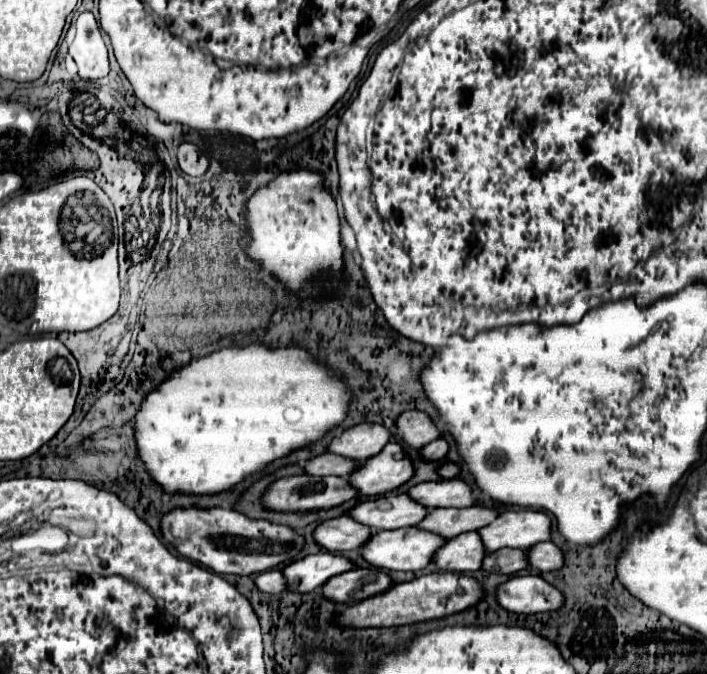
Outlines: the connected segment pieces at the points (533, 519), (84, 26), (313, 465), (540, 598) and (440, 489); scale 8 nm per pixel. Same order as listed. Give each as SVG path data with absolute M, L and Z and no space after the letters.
M529 509L505 511L493 523L479 529L479 535L489 551L503 547L529 549L551 539L551 519L547 513L533 513Z
M85 11L77 17L77 35L69 47L69 55L79 67L81 79L99 79L109 73L107 45L93 13Z
M325 453L309 461L307 473L309 475L339 475L339 477L349 477L359 469L361 461L335 455L335 453Z
M535 575L515 577L497 589L497 601L511 613L545 613L563 607L563 593Z
M459 477L419 483L409 489L409 495L429 509L435 509L435 507L473 507L475 505L475 495L473 495L471 485Z

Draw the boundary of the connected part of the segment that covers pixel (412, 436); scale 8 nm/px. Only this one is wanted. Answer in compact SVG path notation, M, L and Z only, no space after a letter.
M407 411L397 419L397 433L405 439L409 447L421 449L421 445L427 445L441 437L439 427L433 423L433 419L423 411Z

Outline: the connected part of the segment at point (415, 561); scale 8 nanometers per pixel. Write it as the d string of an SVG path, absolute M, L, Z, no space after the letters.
M403 527L403 529L393 529L393 531L377 531L361 549L363 557L367 563L385 569L385 571L419 571L431 565L431 557L435 557L437 545L445 543L447 539L423 531L419 527Z

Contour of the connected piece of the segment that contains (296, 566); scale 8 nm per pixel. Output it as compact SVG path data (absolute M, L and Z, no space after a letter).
M317 553L287 565L283 569L283 575L287 579L289 591L311 593L323 587L329 581L329 577L335 577L351 569L357 569L357 565L349 557L333 553Z

